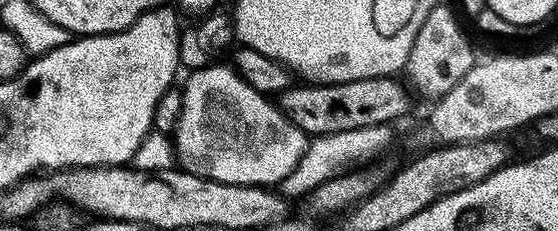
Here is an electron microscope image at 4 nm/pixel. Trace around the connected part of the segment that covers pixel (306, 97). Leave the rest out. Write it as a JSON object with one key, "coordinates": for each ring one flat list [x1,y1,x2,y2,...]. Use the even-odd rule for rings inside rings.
{"coordinates":[[397,76,365,77,344,83,316,85,298,83,279,94,279,109,311,138,327,137,340,131,356,131,377,125,390,125,410,109,412,93]]}

